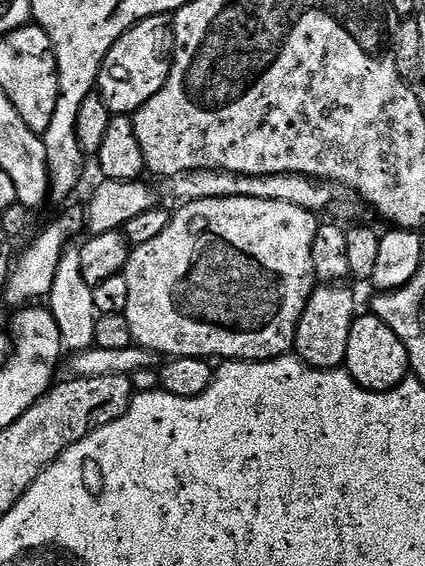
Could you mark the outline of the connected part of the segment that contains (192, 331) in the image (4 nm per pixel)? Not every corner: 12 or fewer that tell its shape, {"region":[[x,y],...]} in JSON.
{"region":[[187,202],[124,267],[135,343],[294,350],[319,219]]}

